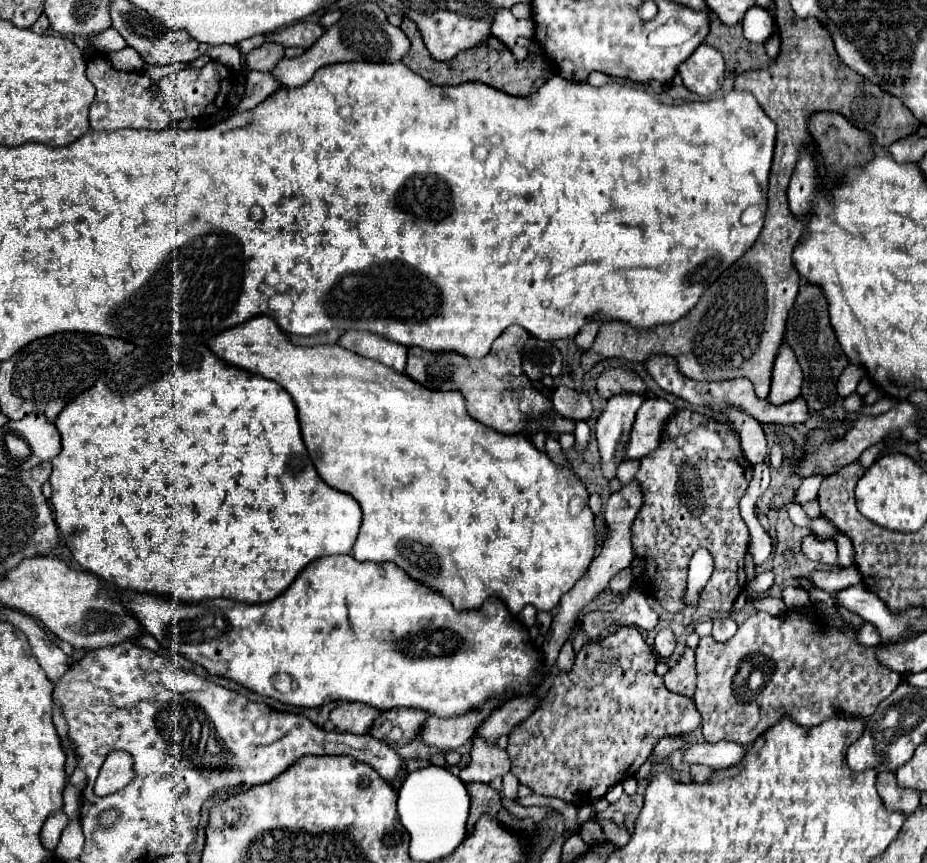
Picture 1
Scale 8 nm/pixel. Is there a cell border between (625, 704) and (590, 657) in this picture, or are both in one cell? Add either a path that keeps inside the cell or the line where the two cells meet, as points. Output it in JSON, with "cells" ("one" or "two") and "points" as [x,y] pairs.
{"cells":"one","points":[[616,672],[597,665]]}

